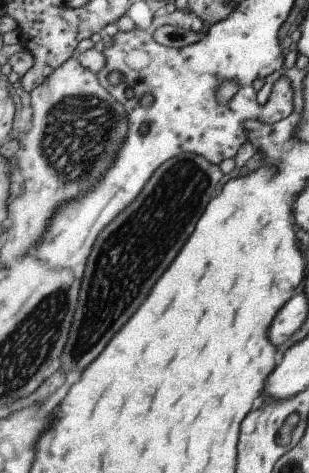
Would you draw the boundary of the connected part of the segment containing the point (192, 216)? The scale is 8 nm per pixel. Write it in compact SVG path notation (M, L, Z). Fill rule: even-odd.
M183 153L153 172L139 196L105 225L86 258L79 298L62 353L61 372L83 370L145 300L147 292L171 264L207 202L215 196L221 172L201 155ZM149 238L149 246L141 246Z

